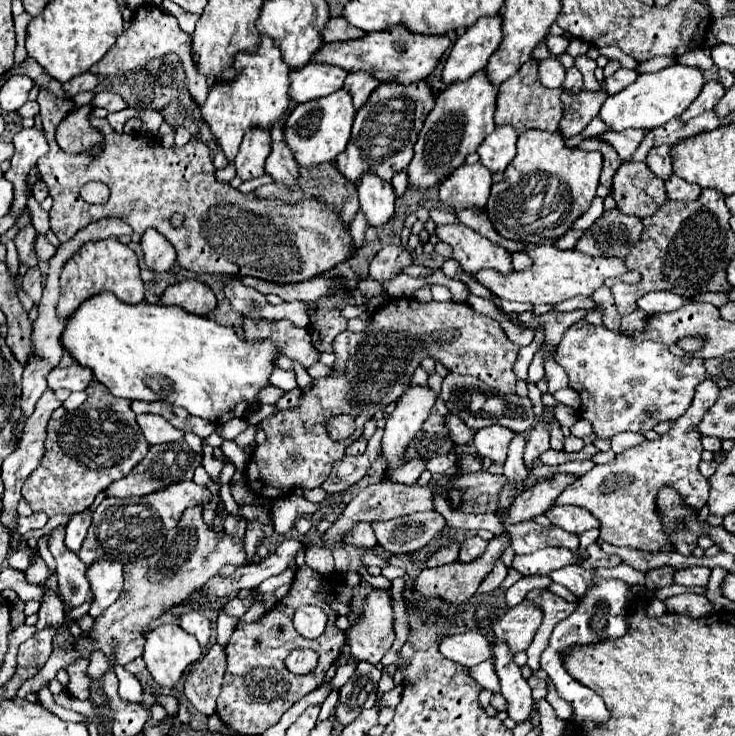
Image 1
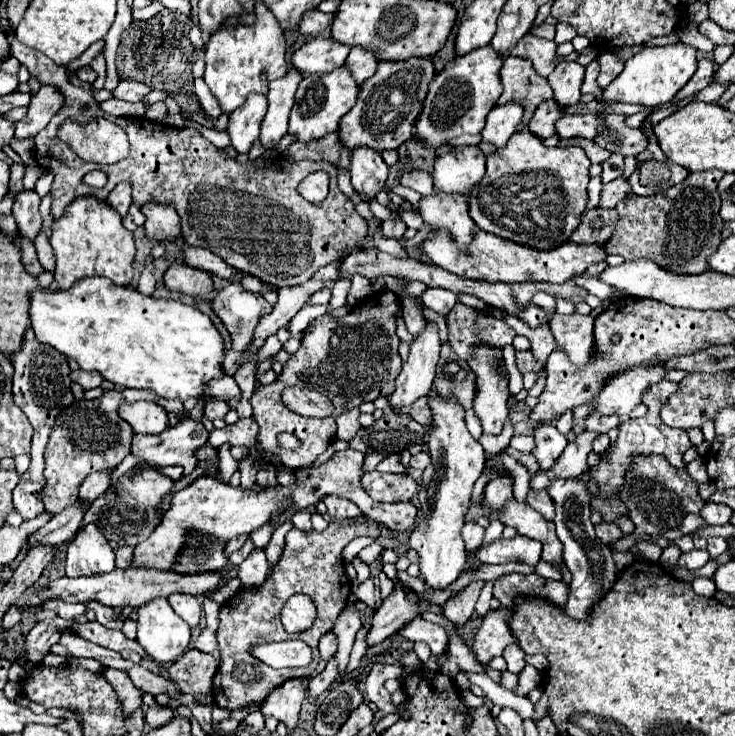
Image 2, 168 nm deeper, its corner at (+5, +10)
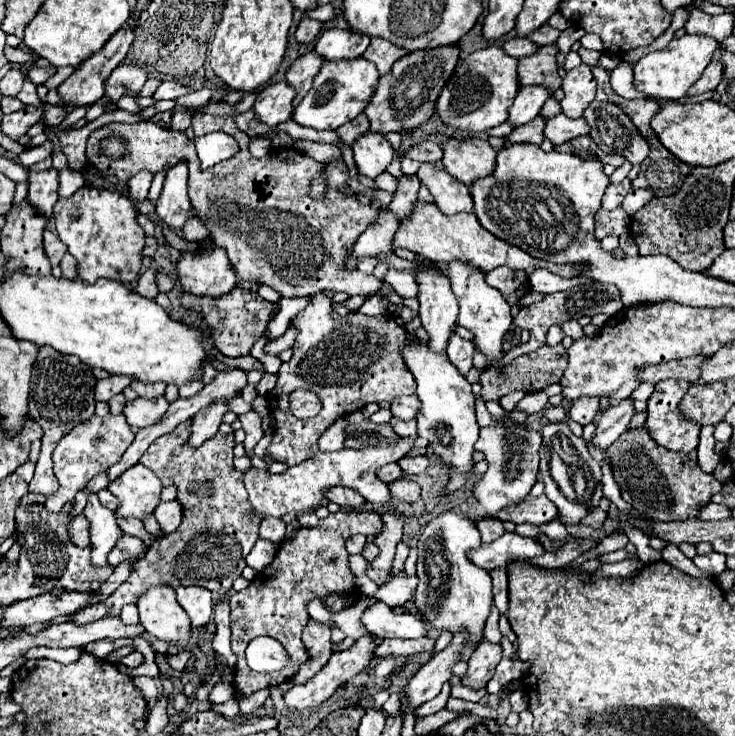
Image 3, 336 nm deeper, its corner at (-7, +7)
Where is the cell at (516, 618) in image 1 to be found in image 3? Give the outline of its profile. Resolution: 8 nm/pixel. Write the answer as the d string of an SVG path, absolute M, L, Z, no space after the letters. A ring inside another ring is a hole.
M482 641L468 659L468 675L462 679L462 683L472 689L484 687L494 677L500 659L502 659L502 645Z

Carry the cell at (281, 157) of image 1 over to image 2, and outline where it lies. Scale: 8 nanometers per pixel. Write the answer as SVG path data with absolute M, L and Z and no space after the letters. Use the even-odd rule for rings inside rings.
M292 68L288 70L288 76L272 80L272 84L268 84L270 106L260 130L260 142L266 148L274 148L276 142L280 142L284 134L288 134L288 116L290 116L290 108L294 104L294 94L300 80L302 80L302 72Z

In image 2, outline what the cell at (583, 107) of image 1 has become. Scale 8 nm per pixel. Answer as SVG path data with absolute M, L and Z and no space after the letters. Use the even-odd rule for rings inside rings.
M556 100L544 102L536 108L532 120L528 122L528 132L532 132L538 138L548 138L554 134L554 124L560 116L562 116L562 112L560 112Z

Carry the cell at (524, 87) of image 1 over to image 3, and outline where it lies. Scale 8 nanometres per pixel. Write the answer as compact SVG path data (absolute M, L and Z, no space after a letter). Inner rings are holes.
M546 45L546 47L540 47L538 53L520 59L518 61L520 87L540 85L540 87L546 87L550 95L554 95L562 85L562 79L556 71L556 51L558 51L556 45Z

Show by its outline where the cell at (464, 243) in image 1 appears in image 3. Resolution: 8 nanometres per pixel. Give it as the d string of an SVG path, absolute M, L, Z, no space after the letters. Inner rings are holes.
M424 163L418 171L418 179L430 189L436 207L444 215L456 215L460 211L470 213L474 209L470 187L464 187L464 183L452 179L446 171L432 169L432 165Z

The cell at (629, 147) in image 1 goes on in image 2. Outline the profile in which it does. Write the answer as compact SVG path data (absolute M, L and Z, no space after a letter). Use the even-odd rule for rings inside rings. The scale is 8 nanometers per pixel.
M574 114L574 116L562 116L556 122L556 136L558 138L590 138L596 136L596 128L600 126L600 118L592 116L592 114Z

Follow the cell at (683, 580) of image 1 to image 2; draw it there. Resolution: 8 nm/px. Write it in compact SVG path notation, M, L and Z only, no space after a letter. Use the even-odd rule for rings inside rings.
M690 550L686 554L680 556L680 568L686 568L686 570L698 570L702 568L706 562L710 560L708 556L708 550Z

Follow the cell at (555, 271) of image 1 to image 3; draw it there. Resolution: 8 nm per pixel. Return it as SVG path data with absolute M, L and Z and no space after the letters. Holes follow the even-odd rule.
M416 203L414 207L414 215L406 221L400 223L400 229L394 237L394 245L404 245L404 247L410 247L414 253L430 259L432 263L438 263L438 265L448 265L456 259L464 259L464 261L470 261L472 265L476 265L476 269L480 269L482 273L488 273L500 265L508 265L512 267L514 271L528 271L530 269L536 269L536 267L546 267L548 271L552 273L558 273L560 277L578 277L580 275L580 267L578 265L554 265L554 263L548 263L548 261L540 261L540 259L534 259L532 255L528 255L526 251L522 251L520 247L516 245L510 245L510 243L504 243L502 239L494 237L490 231L486 231L474 213L456 213L452 217L446 217L442 215L436 205L432 203Z

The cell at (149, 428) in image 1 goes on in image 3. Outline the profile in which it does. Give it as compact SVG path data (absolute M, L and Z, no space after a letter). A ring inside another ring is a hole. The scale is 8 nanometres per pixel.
M158 397L158 399L134 399L134 401L128 401L124 405L126 421L132 427L138 427L138 429L160 423L160 419L164 419L166 411L168 411L168 401L164 397Z

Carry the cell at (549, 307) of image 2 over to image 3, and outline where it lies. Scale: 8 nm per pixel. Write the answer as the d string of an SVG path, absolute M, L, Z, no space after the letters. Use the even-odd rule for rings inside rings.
M570 320L560 325L565 335L570 336L573 340L578 340L584 337L583 328L577 320Z

